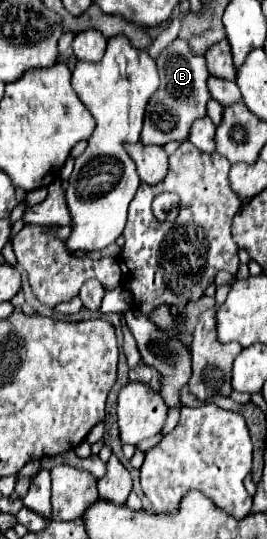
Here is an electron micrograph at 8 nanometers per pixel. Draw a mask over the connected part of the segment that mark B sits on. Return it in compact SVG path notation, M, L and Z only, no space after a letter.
M176 37L166 49L160 51L160 55L156 57L156 65L160 73L160 87L154 93L154 97L148 101L140 141L166 145L168 141L174 141L174 139L186 139L192 123L198 117L206 115L206 103L210 99L206 81L210 77L210 71L206 67L206 59L200 55L194 55L190 51L188 41L180 37Z

